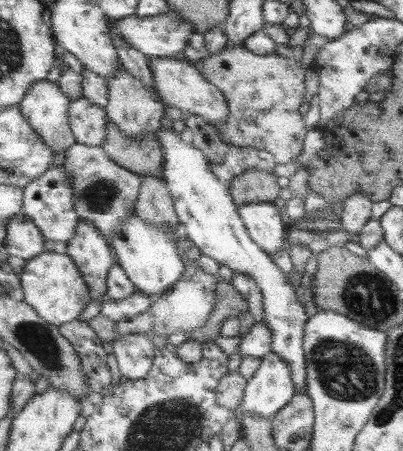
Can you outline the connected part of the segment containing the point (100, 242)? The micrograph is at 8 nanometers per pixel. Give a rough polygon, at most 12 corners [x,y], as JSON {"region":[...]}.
{"region":[[82,220],[66,245],[93,293],[110,298],[116,259],[107,237]]}

